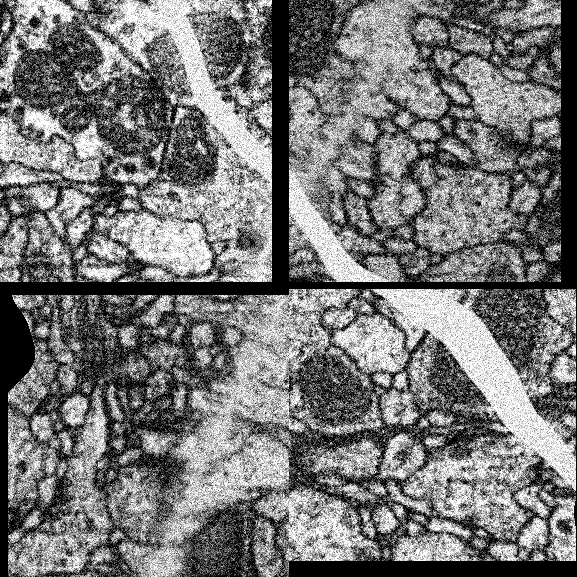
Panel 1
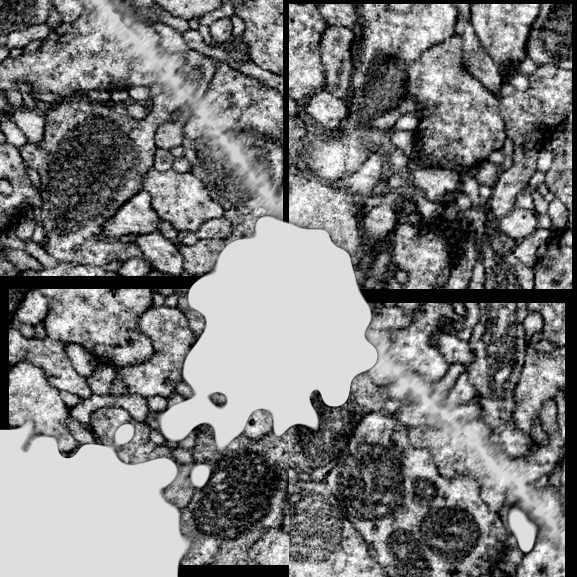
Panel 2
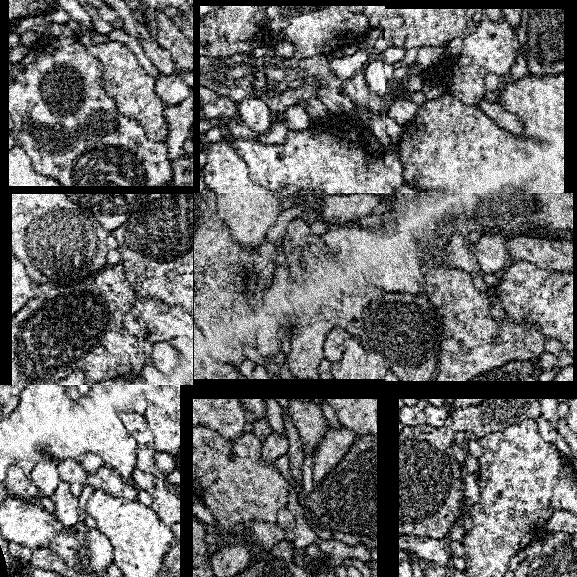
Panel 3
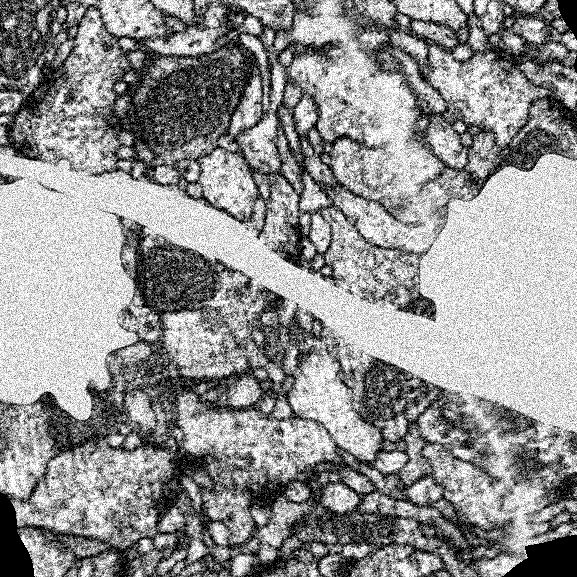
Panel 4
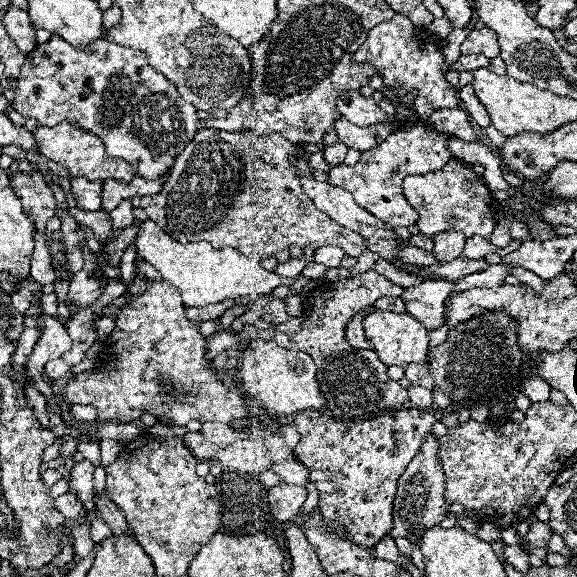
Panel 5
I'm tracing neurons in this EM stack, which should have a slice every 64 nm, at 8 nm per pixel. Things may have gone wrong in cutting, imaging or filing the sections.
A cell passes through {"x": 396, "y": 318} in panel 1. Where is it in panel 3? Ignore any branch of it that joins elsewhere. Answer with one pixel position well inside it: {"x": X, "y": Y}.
{"x": 334, "y": 447}

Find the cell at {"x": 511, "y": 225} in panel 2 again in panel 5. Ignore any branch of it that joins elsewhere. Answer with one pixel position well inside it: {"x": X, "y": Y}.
{"x": 84, "y": 412}

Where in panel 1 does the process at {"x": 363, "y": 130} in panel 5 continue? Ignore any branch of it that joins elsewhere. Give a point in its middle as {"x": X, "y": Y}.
{"x": 357, "y": 160}

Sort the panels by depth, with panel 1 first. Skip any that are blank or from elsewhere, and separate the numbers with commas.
1, 2, 3, 4, 5

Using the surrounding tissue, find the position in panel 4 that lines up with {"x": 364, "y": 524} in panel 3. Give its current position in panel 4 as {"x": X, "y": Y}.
{"x": 204, "y": 56}

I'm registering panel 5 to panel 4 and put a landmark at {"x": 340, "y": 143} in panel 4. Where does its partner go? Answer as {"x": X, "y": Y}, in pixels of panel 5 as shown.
{"x": 413, "y": 217}

